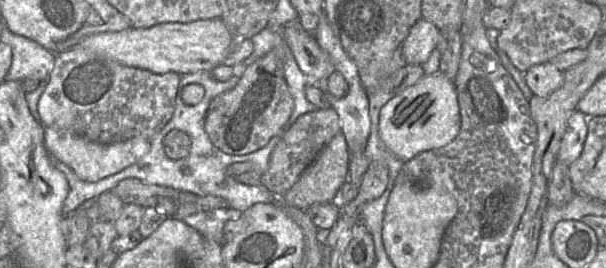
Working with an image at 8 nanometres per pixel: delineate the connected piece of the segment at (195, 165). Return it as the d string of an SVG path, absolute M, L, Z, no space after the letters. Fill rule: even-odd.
M208 70L180 75L174 113L171 119L150 139L149 151L140 160L114 175L97 182L86 182L81 180L71 168L54 160L53 165L65 175L69 186L69 192L62 208L63 216L74 213L86 201L97 200L102 193L112 190L120 181L129 178L138 179L143 183L152 185L171 187L198 196L221 197L228 202L230 208L240 212L245 212L258 203L274 203L278 199L277 196L272 194L265 186L251 186L240 183L229 176L226 169L233 163L252 162L256 166L253 171L264 174L268 169L270 156L275 146L285 134L283 127L265 147L245 155L231 155L222 152L213 145L204 129L205 115L212 99L233 89L239 79L240 77L233 75L226 81L217 81L212 78L211 71ZM189 84L199 84L204 88L202 99L195 105L186 105L182 100L182 89Z

